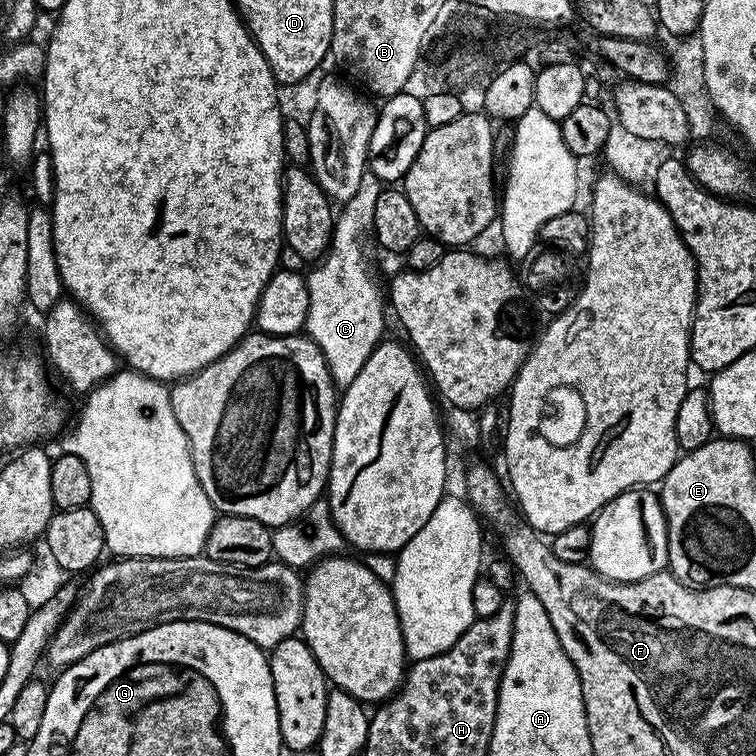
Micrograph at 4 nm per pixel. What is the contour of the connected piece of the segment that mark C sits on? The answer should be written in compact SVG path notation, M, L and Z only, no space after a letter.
M367 169L362 174L356 194L341 205L333 219L326 255L306 276L310 290L306 335L322 350L332 381L340 390L348 388L350 382L358 378L362 366L366 366L366 358L370 358L385 335L386 300L380 297L380 288L372 277L368 252L364 249L367 240L370 240L374 209L383 191L384 182Z

